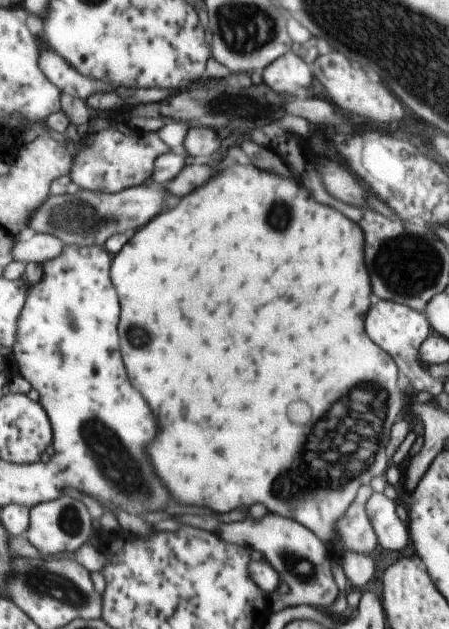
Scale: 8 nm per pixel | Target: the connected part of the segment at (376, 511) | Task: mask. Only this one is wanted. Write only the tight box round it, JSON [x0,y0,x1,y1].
[365,492,408,551]

